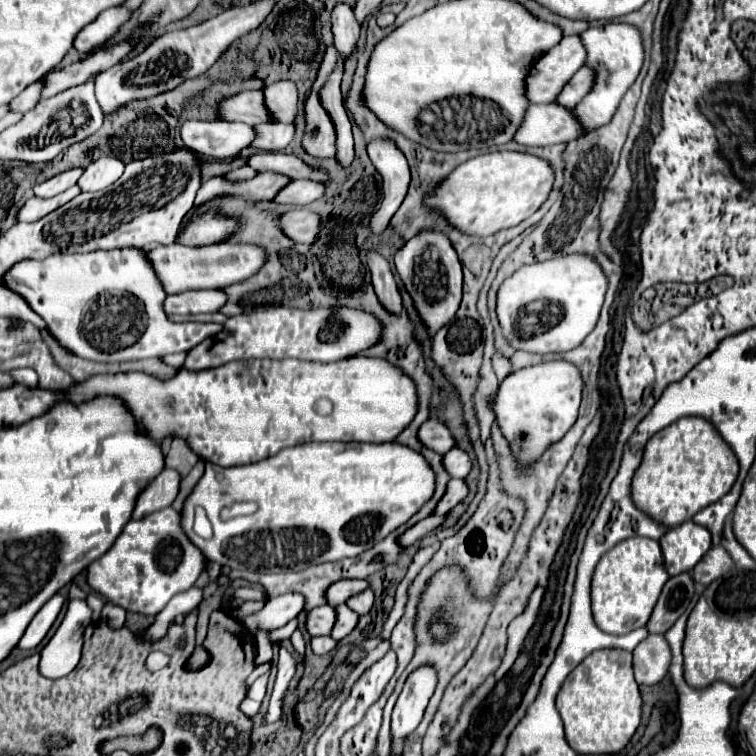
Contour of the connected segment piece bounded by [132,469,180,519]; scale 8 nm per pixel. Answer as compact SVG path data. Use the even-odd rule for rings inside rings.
M164 469L138 495L132 511L132 519L140 519L148 513L154 513L156 509L164 509L172 505L172 501L178 495L178 485L180 485L180 475L174 469Z

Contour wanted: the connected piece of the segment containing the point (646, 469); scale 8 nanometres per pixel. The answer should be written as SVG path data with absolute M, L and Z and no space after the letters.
M682 417L648 439L630 491L634 505L642 513L664 527L676 527L724 497L736 475L738 461L720 433L702 417Z

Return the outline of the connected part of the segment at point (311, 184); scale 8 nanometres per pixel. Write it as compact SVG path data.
M294 179L286 187L282 187L272 201L288 207L300 207L312 203L320 195L324 195L324 187L320 183L310 179Z

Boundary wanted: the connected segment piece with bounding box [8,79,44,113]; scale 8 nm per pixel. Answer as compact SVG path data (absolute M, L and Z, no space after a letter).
M44 79L32 83L18 99L14 99L14 101L8 105L10 111L12 111L12 113L26 113L28 109L32 109L32 105L36 105L38 99L40 99L42 89L44 89Z

